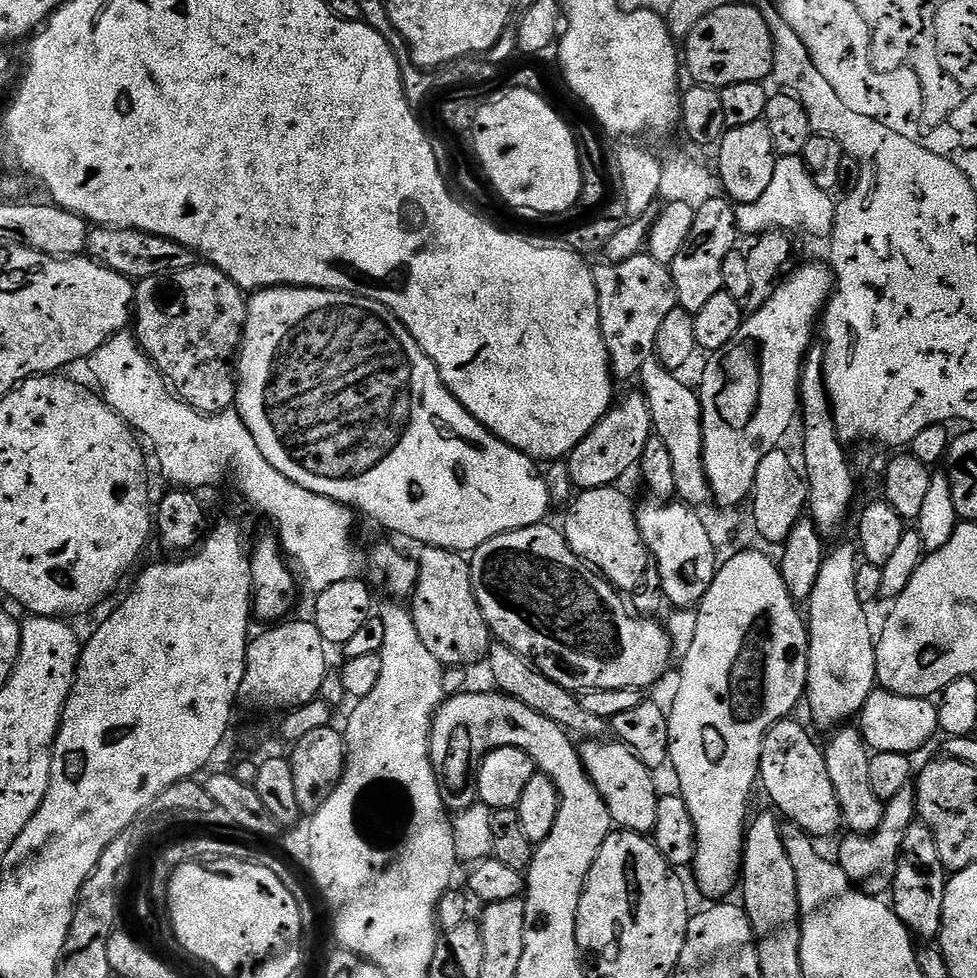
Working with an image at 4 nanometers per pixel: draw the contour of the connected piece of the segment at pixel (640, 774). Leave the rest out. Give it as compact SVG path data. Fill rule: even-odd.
M588 738L579 745L579 750L580 761L590 782L594 782L598 794L602 794L602 802L606 802L613 825L626 832L651 834L660 801L656 784L652 781L653 769L642 766L636 755L615 738Z

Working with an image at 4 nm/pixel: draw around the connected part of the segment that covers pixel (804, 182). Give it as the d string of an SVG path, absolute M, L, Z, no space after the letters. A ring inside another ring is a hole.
M782 156L777 157L773 180L757 202L739 204L735 207L736 225L743 235L746 233L758 236L773 230L794 232L794 230L802 228L806 233L826 240L831 237L833 232L836 205L833 195L822 190L810 178L803 157Z

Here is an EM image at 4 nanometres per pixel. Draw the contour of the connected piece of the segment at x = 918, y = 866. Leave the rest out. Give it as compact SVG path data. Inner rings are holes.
M909 823L906 838L902 838L902 850L898 854L898 866L890 889L890 906L917 941L932 942L939 937L948 877L949 873L942 866L942 858L938 858L936 835L927 824Z

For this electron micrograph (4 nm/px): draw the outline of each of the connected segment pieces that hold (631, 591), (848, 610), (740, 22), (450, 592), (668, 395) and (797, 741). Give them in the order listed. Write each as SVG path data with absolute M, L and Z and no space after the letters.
M619 487L599 488L589 492L580 492L568 504L566 511L563 513L564 524L562 531L570 550L585 564L591 566L595 571L603 574L625 597L630 598L630 604L637 613L656 614L662 605L662 593L660 591L660 575L656 569L656 562L652 559L652 551L646 546L642 534L638 530L636 521L637 511L634 504L628 501L628 496L624 492L619 492Z
M855 543L840 544L836 549L829 551L822 562L822 570L818 570L818 582L814 582L814 590L810 594L810 598L806 602L806 623L808 625L808 687L806 689L806 705L812 711L812 720L820 728L835 729L837 726L843 725L848 720L855 717L863 709L863 704L870 694L878 688L878 644L872 641L872 624L868 621L869 609L858 598L858 594L854 594L854 574L858 567L858 548Z
M730 2L708 12L683 41L682 64L695 83L717 90L734 86L734 82L767 81L774 66L774 44L768 20L750 2Z
M425 547L421 552L424 553L418 556L420 569L416 588L410 597L410 611L426 650L430 650L430 654L434 654L434 658L438 658L445 666L473 666L472 664L478 663L479 660L481 663L488 654L490 633L488 623L478 606L478 598L474 598L469 561L461 553L451 552L445 548Z
M653 358L642 366L638 377L639 387L644 393L652 415L652 431L662 442L666 442L666 450L670 450L671 465L674 466L674 486L676 496L689 506L700 506L710 496L706 470L704 469L704 447L702 446L702 410L697 389L682 386L675 378L673 369L662 366Z
M796 718L779 720L765 734L758 780L762 788L764 784L765 794L772 799L771 807L789 825L800 828L813 838L832 836L841 831L840 807L830 783L830 770L826 770L824 749L819 743L816 745L815 738Z

